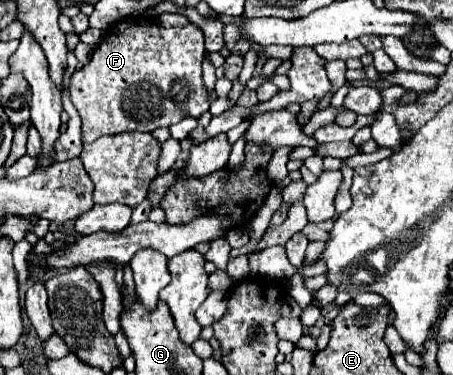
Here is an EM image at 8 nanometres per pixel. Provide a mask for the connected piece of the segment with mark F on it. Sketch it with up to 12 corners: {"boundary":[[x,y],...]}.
{"boundary":[[113,25],[71,79],[83,143],[209,109],[203,33]]}

